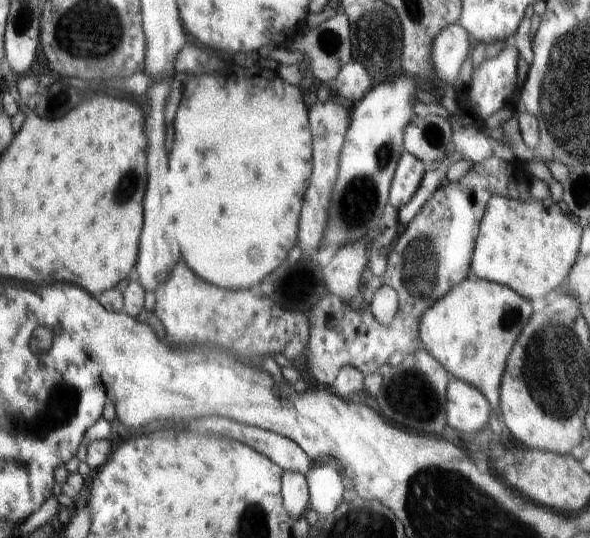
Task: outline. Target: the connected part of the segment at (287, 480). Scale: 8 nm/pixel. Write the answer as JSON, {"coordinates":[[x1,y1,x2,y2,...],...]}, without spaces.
{"coordinates":[[284,471,281,481,281,497,289,519,297,521,304,517,309,506,309,489,305,476,293,471]]}

